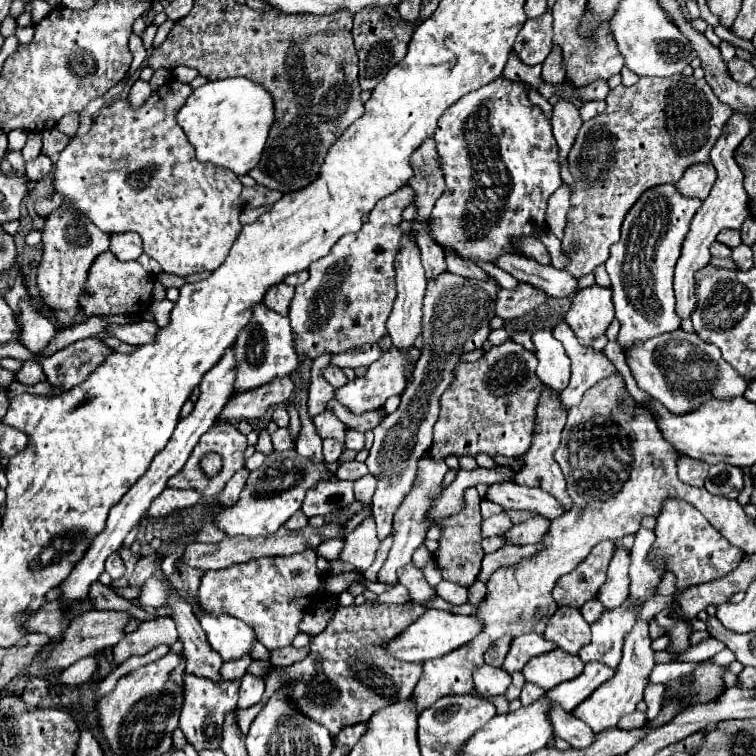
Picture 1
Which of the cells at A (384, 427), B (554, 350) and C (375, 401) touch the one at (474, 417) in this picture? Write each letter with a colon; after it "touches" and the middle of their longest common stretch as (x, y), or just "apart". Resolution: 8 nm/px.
A: touches (438, 403)
B: touches (536, 369)
C: apart

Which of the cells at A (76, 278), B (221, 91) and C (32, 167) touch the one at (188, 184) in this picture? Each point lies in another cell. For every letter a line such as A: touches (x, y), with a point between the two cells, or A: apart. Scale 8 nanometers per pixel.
A: touches (86, 217)
B: touches (192, 145)
C: touches (53, 167)

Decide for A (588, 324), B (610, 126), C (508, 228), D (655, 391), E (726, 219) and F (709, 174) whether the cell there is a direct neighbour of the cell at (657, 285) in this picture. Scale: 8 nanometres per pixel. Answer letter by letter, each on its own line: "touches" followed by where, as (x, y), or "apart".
A: touches (612, 301)
B: touches (630, 209)
C: apart
D: touches (652, 337)
E: touches (677, 262)
F: touches (687, 196)

